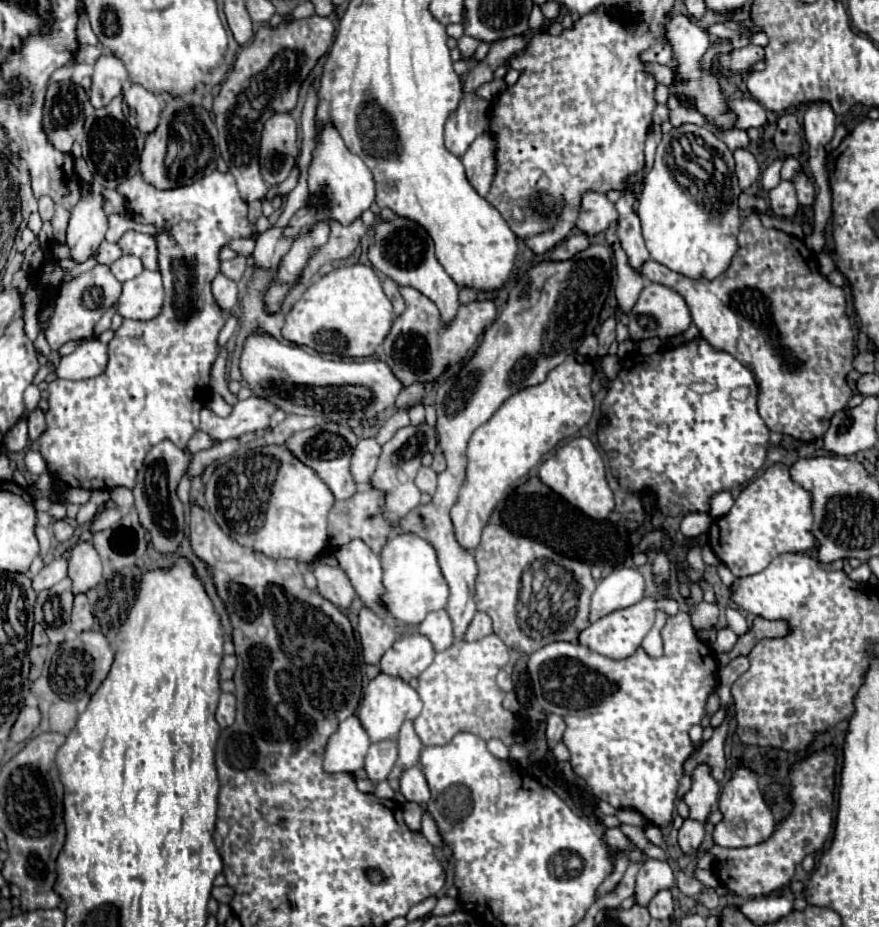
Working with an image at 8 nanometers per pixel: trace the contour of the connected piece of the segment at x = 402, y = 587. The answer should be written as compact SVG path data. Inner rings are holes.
M400 533L394 535L386 541L386 547L382 549L380 555L382 569L384 569L384 593L380 603L386 607L388 617L398 619L406 623L408 627L414 627L422 623L422 619L430 611L438 611L446 607L448 601L448 585L440 573L438 561L436 561L436 551L430 543L424 539L410 535L410 533Z

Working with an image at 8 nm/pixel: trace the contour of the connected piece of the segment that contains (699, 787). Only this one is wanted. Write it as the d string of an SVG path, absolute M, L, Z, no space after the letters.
M698 765L692 773L692 787L684 795L684 803L690 809L688 819L698 819L698 823L704 823L708 819L708 813L712 805L718 803L718 783L710 775L708 765Z

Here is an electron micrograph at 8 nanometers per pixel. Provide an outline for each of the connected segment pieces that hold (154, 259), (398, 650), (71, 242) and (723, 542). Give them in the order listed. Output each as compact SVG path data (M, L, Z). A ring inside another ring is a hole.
M126 231L122 239L118 241L122 253L126 255L138 255L142 259L142 265L150 271L158 269L158 251L156 251L156 239L152 235L144 235L138 231Z
M406 635L398 639L390 651L380 659L380 671L386 675L398 675L400 679L418 677L434 659L432 643L424 635Z
M92 189L92 193L82 197L72 209L66 231L66 245L70 247L70 257L76 263L84 263L90 257L94 257L96 249L104 241L108 223L102 203L102 195L96 193L96 189Z
M776 463L740 493L726 517L710 527L708 545L734 575L756 575L780 553L808 551L814 545L810 529L810 495L790 479L786 465Z

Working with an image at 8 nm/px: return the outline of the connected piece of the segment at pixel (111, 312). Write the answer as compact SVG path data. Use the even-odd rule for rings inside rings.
M114 304L110 309L108 309L104 315L100 318L98 324L96 324L94 328L94 337L98 338L101 333L110 329L111 321L113 316L116 314L117 311L117 304Z

